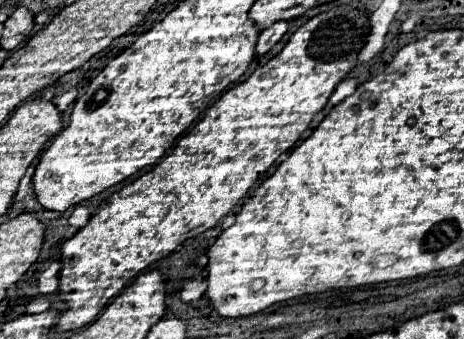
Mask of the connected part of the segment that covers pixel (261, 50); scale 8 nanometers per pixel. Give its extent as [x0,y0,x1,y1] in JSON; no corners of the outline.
[256,20,288,54]

